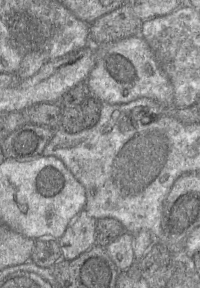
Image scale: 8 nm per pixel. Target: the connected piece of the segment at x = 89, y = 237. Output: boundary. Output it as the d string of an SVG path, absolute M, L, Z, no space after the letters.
M84 209L70 222L63 236L57 240L63 259L73 260L96 245L96 221Z

